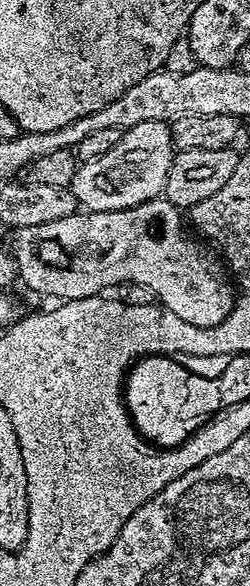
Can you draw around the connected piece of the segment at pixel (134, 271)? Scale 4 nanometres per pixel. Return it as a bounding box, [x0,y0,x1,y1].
[17,198,229,326]

